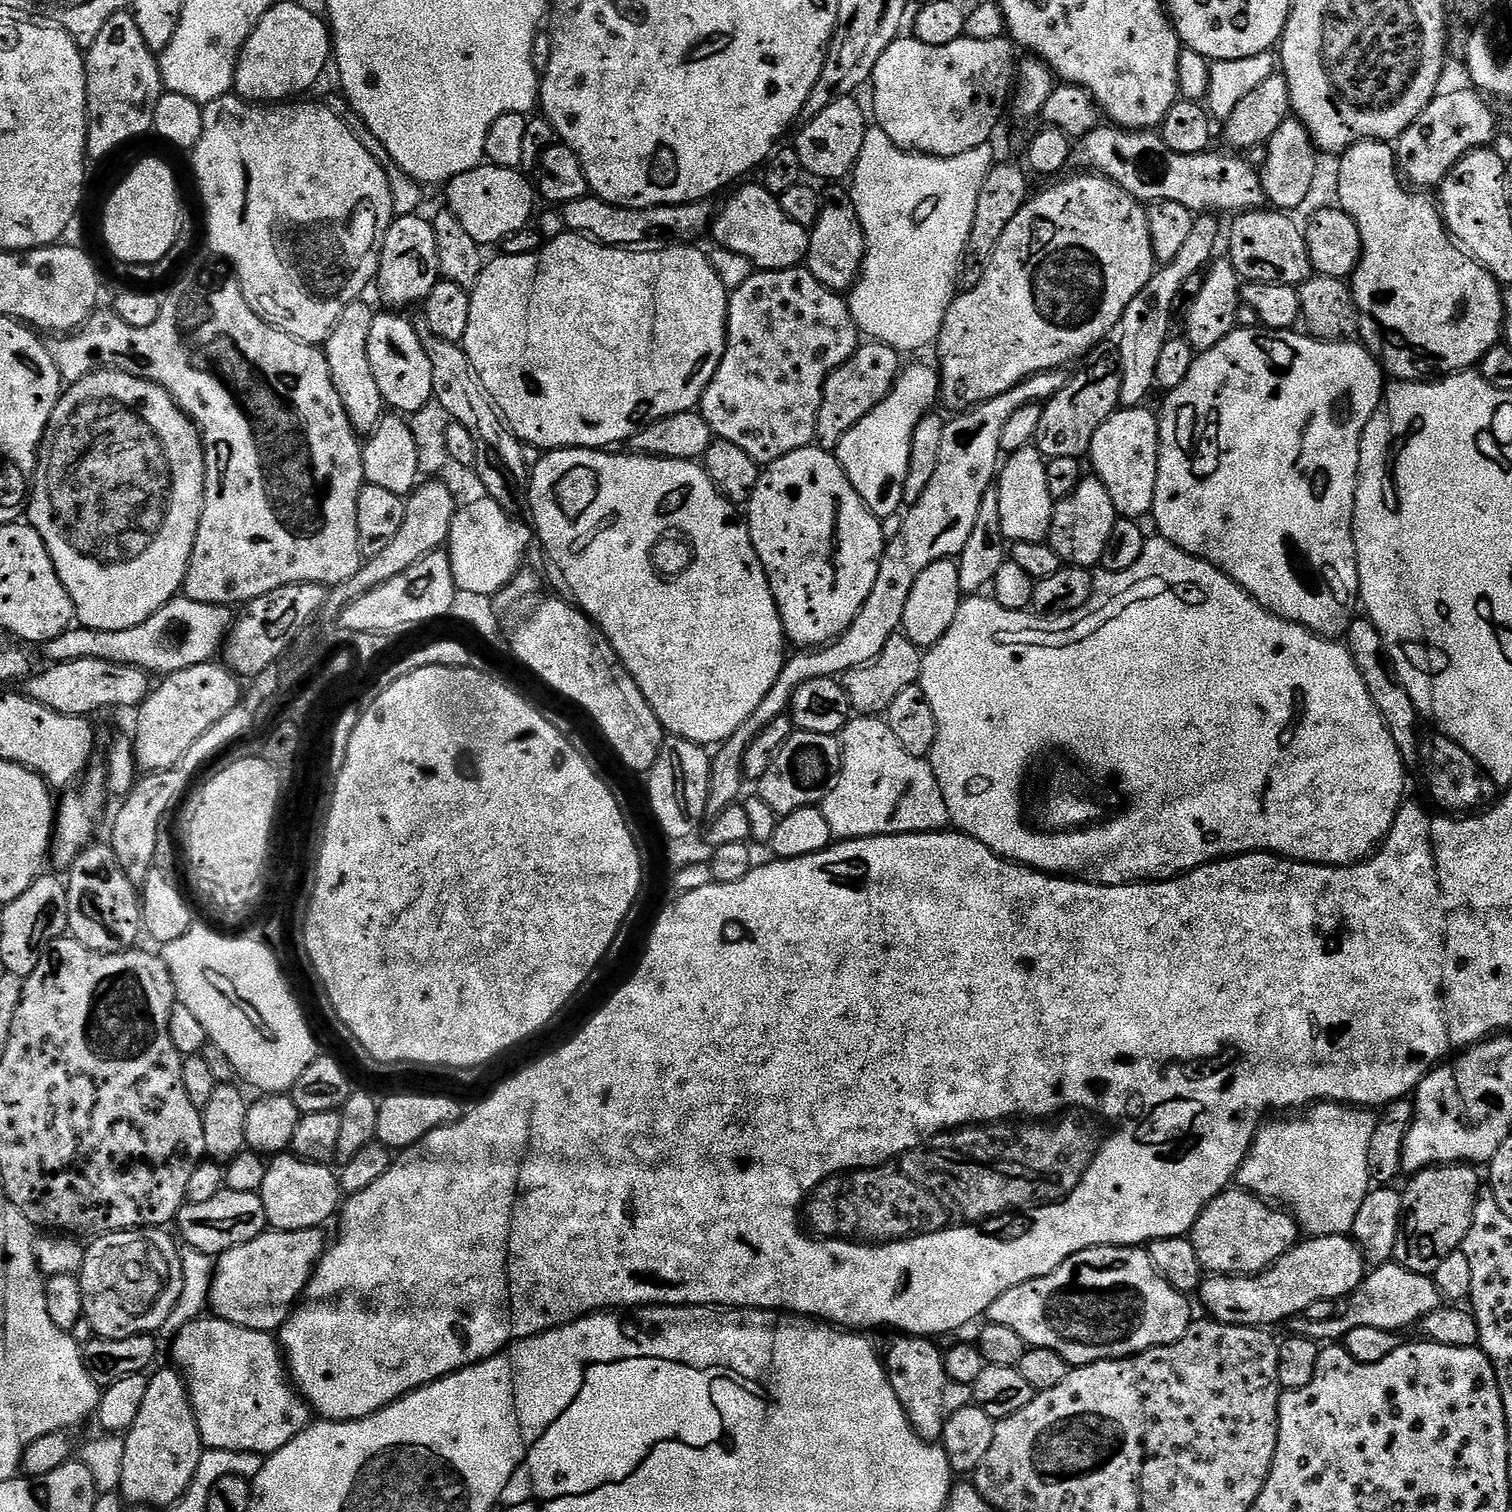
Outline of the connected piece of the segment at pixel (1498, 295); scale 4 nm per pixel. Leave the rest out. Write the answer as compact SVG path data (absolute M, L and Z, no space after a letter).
M1363 140L1344 149L1339 160L1340 169L1336 172L1338 204L1354 218L1364 247L1356 271L1350 277L1360 323L1358 336L1364 347L1385 373L1397 381L1424 382L1432 373L1451 374L1475 369L1480 359L1502 340L1504 292L1500 281L1448 235L1437 201L1423 191L1406 187L1391 143Z

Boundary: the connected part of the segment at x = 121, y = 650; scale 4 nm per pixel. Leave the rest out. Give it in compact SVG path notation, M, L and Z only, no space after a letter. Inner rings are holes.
M178 594L162 610L155 612L146 622L130 630L94 630L73 626L54 638L46 646L49 661L57 664L75 660L105 660L115 664L129 664L149 674L163 678L190 666L206 664L217 659L232 631L234 612L226 604L194 602Z

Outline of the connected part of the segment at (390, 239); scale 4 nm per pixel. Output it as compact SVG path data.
M419 214L414 216L396 216L390 230L384 239L384 249L380 255L380 270L378 285L380 296L388 304L393 304L393 309L404 310L407 304L423 305L424 299L434 290L436 281L441 279L440 263L438 262L438 238L434 238L434 230L430 222L423 221Z

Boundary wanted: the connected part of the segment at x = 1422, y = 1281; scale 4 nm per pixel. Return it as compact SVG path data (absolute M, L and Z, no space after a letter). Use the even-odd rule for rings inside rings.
M1389 1262L1373 1267L1364 1277L1351 1296L1347 1297L1348 1309L1341 1311L1326 1322L1305 1323L1303 1335L1317 1342L1340 1342L1343 1336L1356 1332L1359 1328L1369 1328L1372 1332L1400 1332L1403 1328L1419 1325L1434 1310L1442 1307L1442 1297L1431 1275L1423 1276L1402 1265Z

